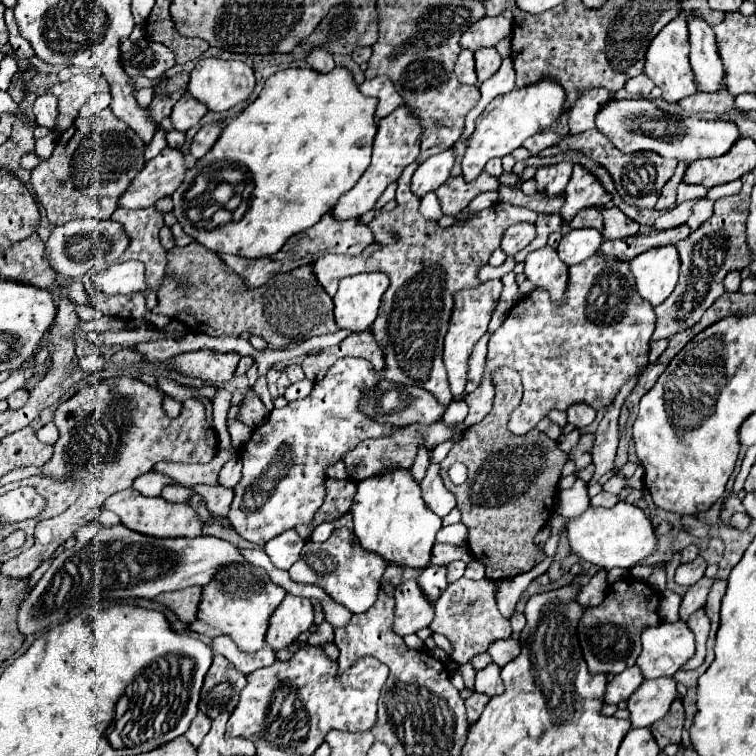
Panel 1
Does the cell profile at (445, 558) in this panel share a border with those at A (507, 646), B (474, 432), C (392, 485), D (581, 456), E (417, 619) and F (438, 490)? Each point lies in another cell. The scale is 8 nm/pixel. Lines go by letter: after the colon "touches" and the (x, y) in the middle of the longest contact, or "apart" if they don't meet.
A: apart
B: touches (470, 551)
C: touches (430, 553)
D: apart
E: apart
F: apart

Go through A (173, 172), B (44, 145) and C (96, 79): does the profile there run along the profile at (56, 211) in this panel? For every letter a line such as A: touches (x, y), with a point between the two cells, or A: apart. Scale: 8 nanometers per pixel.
A: touches (132, 182)
B: touches (53, 149)
C: touches (70, 126)

